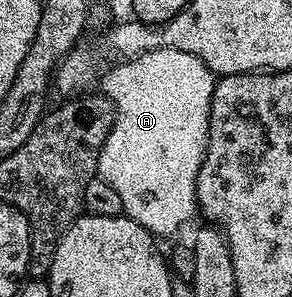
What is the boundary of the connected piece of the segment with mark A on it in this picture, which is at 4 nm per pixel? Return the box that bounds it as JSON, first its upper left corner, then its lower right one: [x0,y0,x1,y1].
[97,47,217,236]

